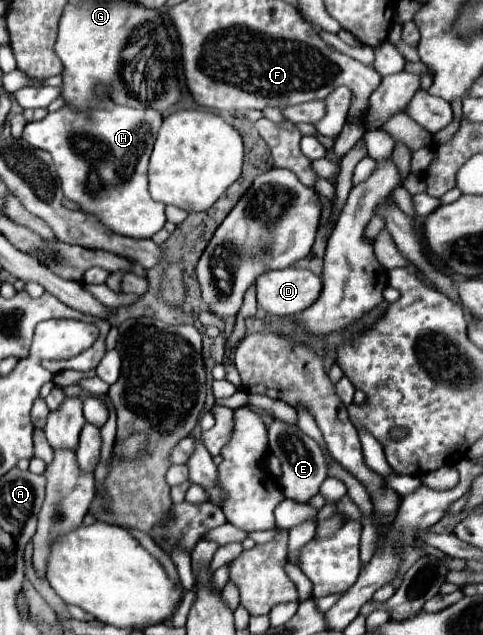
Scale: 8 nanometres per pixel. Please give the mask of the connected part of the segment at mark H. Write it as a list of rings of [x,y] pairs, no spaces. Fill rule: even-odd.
[[[96,85],[94,89],[94,105],[88,109],[78,111],[76,107],[64,105],[62,109],[48,113],[40,121],[30,121],[24,129],[22,139],[30,143],[32,147],[44,149],[52,155],[58,177],[62,181],[64,197],[78,203],[80,211],[94,215],[104,227],[118,235],[126,235],[132,239],[150,239],[154,233],[158,233],[164,223],[164,203],[158,203],[148,193],[148,159],[158,135],[158,129],[162,125],[162,115],[152,109],[134,109],[128,105],[120,105],[110,99],[110,93],[106,87]]]

